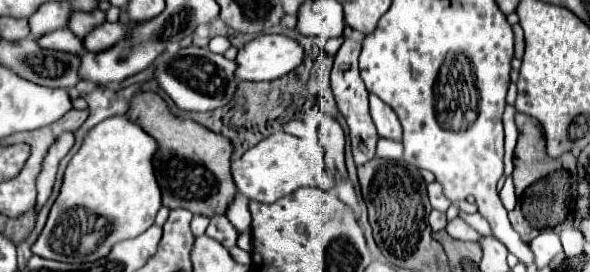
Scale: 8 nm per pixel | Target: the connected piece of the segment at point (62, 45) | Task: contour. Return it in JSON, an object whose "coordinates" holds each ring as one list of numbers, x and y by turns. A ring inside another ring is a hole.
{"coordinates":[[61,28,51,34,45,34,37,42,41,48,47,48,47,50,59,50,59,52,69,52,69,54,77,54,77,56,81,56,85,52,83,42,77,36,73,36,73,32,69,32,69,28]]}

